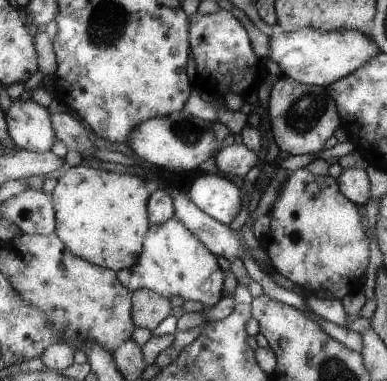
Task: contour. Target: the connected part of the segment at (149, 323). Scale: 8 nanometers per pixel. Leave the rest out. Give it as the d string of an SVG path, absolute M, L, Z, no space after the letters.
M139 289L133 295L133 323L149 331L159 327L161 321L171 316L171 301L151 289Z

